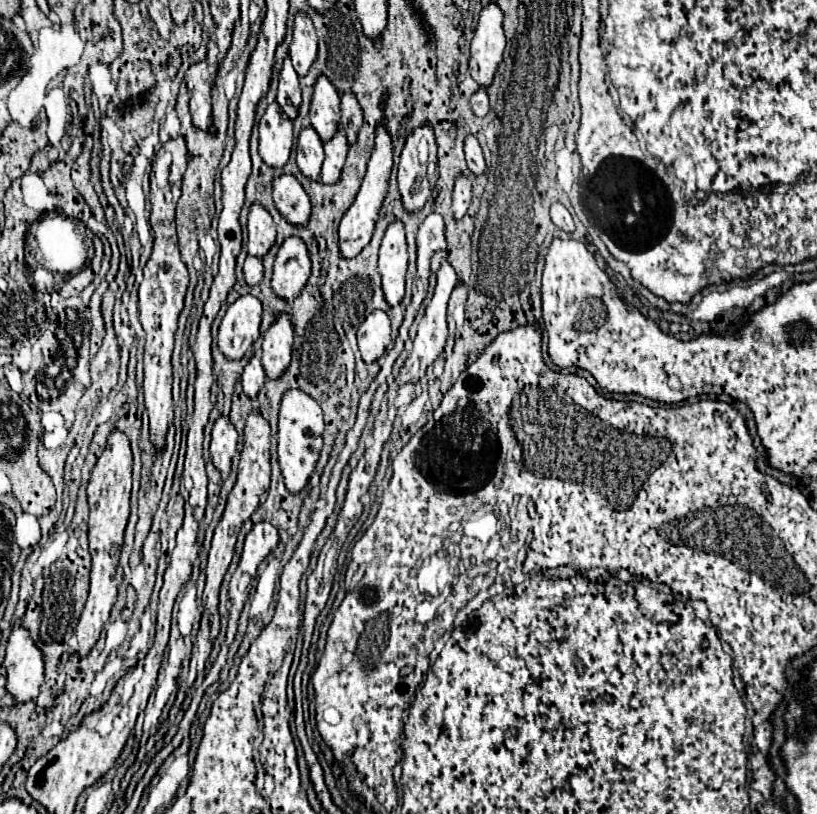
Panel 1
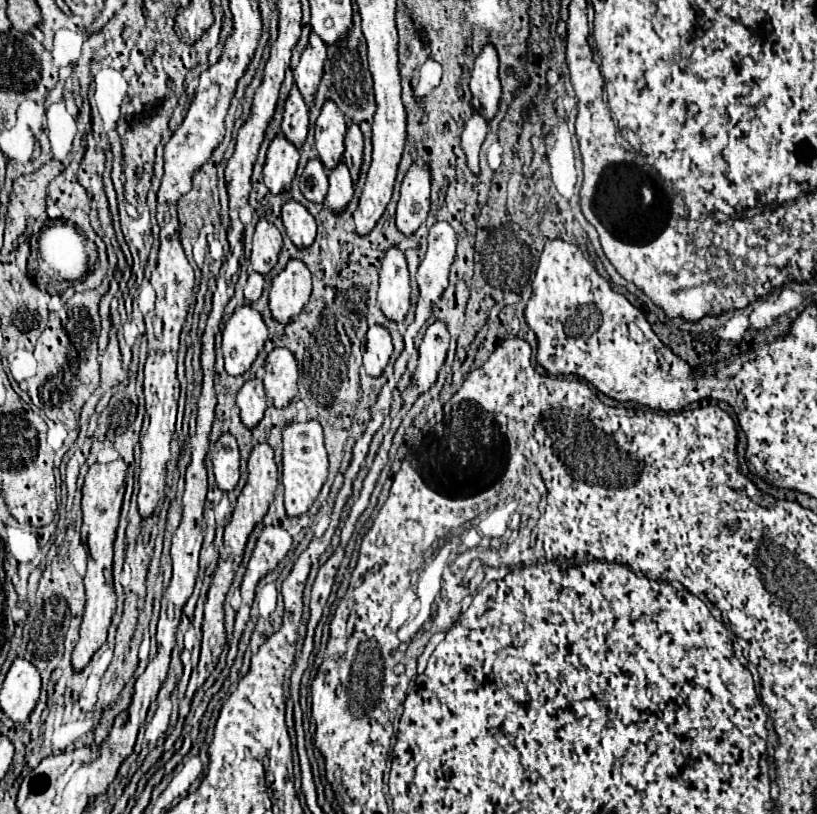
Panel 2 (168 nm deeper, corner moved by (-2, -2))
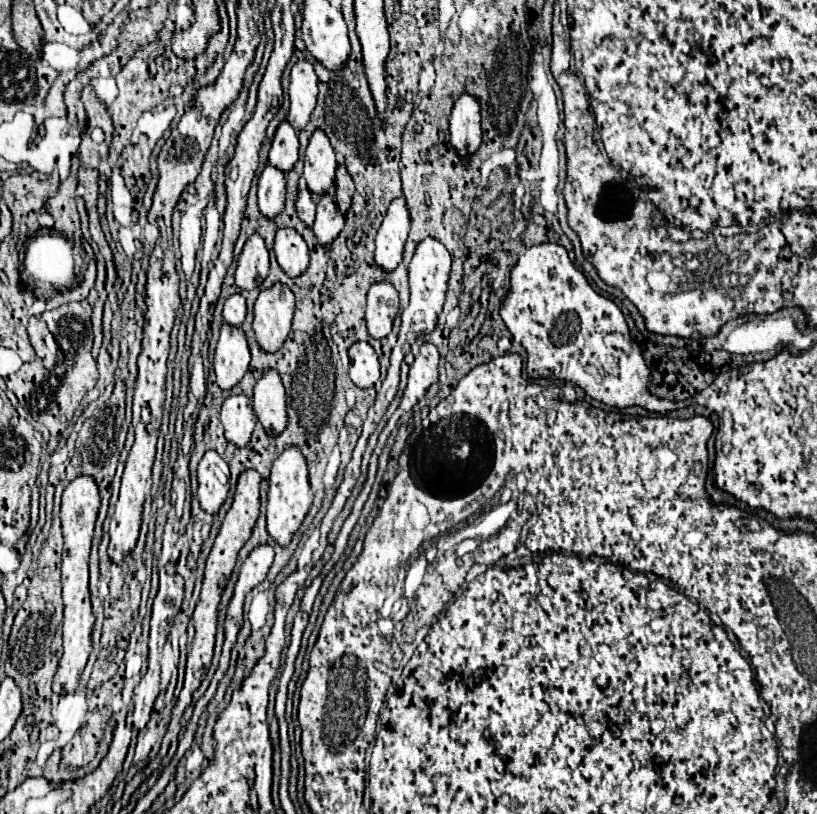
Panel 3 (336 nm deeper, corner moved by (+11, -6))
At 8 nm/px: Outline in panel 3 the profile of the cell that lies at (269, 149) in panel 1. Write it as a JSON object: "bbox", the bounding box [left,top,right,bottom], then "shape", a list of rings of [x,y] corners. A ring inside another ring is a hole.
{"bbox":[257,162,285,218],"shape":[[[267,162],[257,180],[257,186],[259,186],[257,196],[261,214],[267,218],[277,216],[285,206],[285,172],[273,168],[273,164]]]}

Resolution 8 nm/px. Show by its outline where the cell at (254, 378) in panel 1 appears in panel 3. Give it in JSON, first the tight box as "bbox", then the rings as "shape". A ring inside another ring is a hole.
{"bbox":[221,394,255,446],"shape":[[[245,394],[225,398],[221,406],[221,422],[225,426],[227,442],[235,446],[245,446],[255,428],[255,412],[251,398]]]}

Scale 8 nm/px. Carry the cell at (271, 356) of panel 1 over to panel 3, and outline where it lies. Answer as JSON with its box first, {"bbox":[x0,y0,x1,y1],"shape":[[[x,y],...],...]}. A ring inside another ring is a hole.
{"bbox":[253,368,287,436],"shape":[[[267,368],[257,380],[253,390],[253,410],[263,424],[263,428],[277,436],[285,430],[287,412],[285,412],[285,388],[281,376],[275,368]]]}

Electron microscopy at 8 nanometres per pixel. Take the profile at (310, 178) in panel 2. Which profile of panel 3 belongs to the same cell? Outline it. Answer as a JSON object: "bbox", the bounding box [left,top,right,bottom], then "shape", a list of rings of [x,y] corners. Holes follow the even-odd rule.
{"bbox":[295,178,315,226],"shape":[[[303,178],[299,180],[295,208],[297,208],[299,218],[301,218],[307,226],[313,226],[313,220],[315,220],[315,196],[309,192],[309,188],[307,188],[307,184],[305,184]]]}

